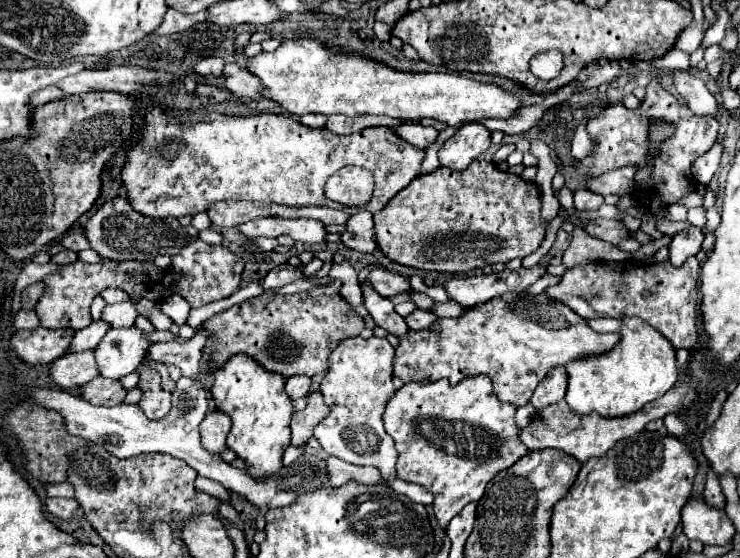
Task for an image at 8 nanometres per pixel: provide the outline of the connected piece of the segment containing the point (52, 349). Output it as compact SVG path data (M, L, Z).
M29 329L17 331L11 339L11 349L21 361L29 365L53 363L57 357L65 355L75 337L73 329Z

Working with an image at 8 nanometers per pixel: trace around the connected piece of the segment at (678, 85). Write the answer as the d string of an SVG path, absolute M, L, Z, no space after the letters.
M675 71L675 89L687 101L687 107L699 117L719 117L719 103L707 91L705 83L693 77L689 71Z

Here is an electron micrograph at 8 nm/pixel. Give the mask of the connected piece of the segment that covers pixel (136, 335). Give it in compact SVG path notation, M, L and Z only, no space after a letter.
M135 325L111 329L95 347L101 377L121 379L133 373L141 365L149 345L153 343L147 339L147 335L149 335L147 331Z

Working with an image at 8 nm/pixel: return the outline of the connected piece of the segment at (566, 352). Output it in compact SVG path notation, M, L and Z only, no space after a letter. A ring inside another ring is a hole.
M505 293L471 307L459 319L439 319L431 329L409 331L399 337L399 341L393 375L403 383L437 381L445 377L451 385L457 385L465 377L487 375L499 401L521 407L531 399L535 387L551 369L581 357L611 351L613 345L621 341L621 335L593 331L575 311L547 295ZM541 319L553 319L553 325Z

